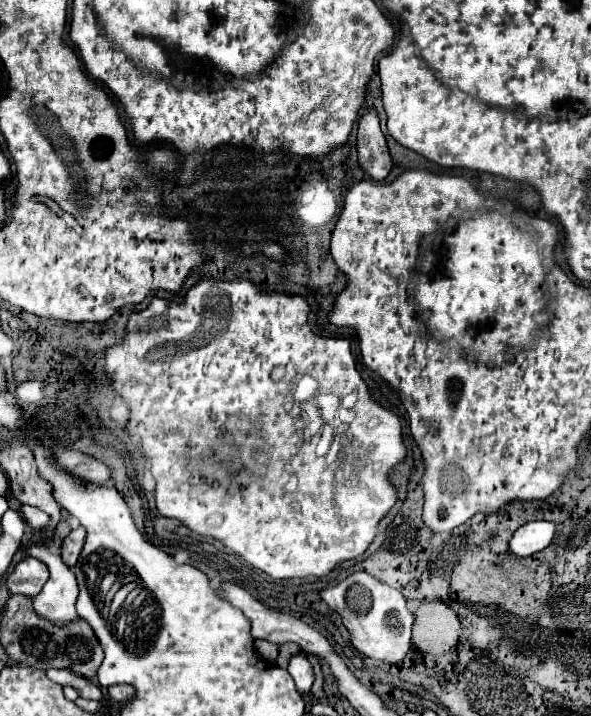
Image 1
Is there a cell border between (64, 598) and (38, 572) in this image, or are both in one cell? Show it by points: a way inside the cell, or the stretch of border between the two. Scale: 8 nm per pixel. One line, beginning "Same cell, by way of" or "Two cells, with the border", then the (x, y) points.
Two cells, with the border (28, 555), (44, 562), (50, 572), (49, 579), (43, 586), (43, 589), (40, 589), (39, 595), (33, 597)

